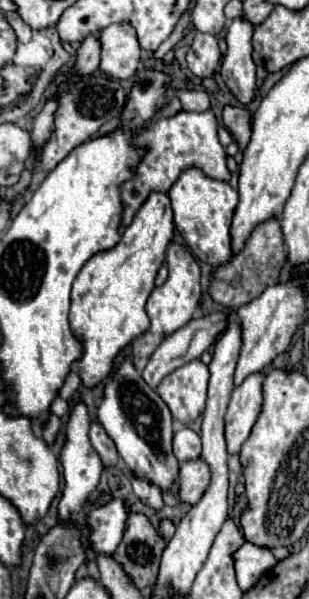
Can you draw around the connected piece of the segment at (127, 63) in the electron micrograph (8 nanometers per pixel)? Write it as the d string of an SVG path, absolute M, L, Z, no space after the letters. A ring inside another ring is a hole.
M109 25L101 31L101 65L99 69L115 79L127 79L135 75L141 59L139 41L135 41L135 29L131 25Z

